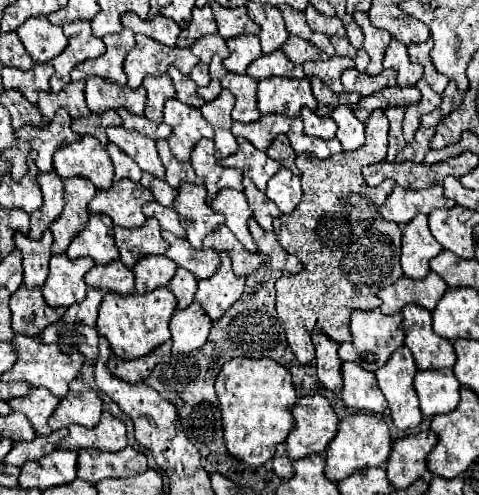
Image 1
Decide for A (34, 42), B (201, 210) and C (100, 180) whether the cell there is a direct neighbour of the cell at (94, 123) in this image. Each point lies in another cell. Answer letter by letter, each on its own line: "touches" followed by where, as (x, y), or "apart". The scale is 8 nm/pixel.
A: apart
B: apart
C: touches (95, 138)

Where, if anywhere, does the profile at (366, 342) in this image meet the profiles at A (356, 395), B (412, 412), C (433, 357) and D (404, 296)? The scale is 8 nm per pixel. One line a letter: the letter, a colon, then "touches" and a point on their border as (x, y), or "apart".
A: touches (359, 366)
B: touches (389, 358)
C: touches (402, 328)
D: touches (388, 314)

